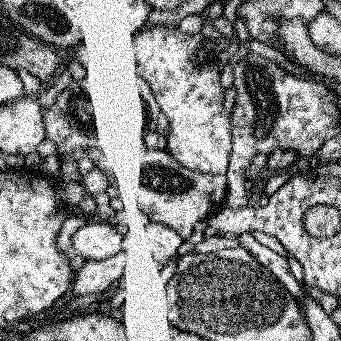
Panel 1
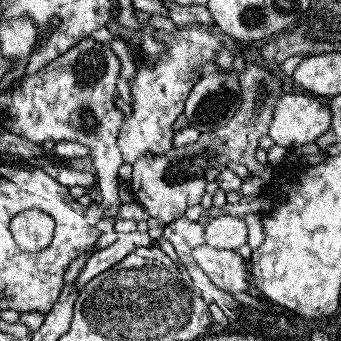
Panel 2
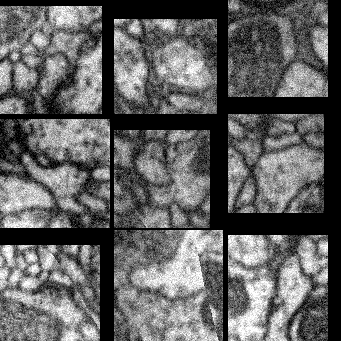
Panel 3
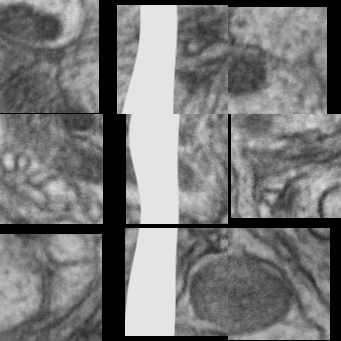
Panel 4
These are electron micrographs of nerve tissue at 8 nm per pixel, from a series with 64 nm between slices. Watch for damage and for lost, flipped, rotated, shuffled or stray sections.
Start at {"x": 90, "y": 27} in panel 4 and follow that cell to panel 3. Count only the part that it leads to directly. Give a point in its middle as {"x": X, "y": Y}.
{"x": 313, "y": 124}

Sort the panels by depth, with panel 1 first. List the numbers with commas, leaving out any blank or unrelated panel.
1, 2, 4, 3

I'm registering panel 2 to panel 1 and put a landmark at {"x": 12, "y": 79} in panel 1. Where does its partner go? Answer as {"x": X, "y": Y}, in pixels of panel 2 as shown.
{"x": 297, "y": 70}

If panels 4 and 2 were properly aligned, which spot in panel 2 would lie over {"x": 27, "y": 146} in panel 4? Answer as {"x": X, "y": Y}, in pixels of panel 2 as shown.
{"x": 255, "y": 140}

